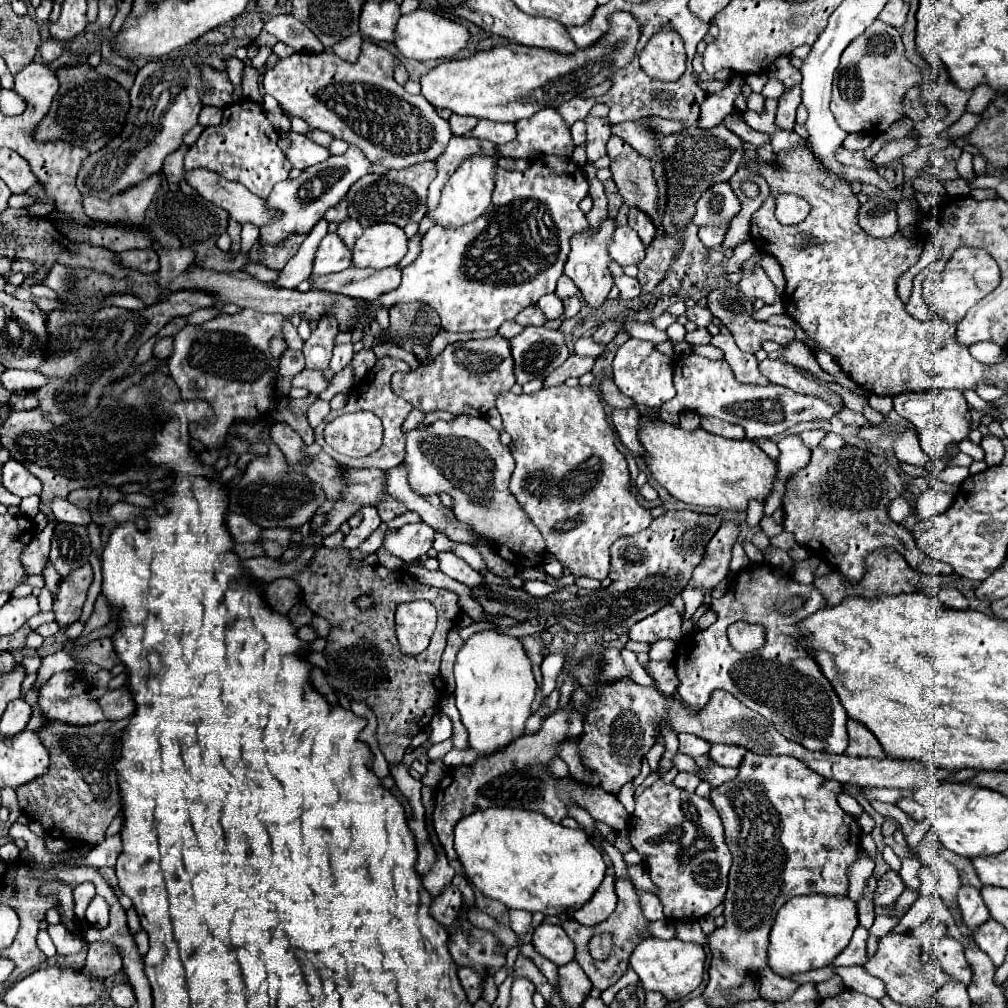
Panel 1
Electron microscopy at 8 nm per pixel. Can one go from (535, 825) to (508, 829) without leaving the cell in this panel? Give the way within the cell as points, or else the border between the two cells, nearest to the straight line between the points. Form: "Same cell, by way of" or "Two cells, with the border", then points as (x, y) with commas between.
Same cell, by way of (522, 830)

